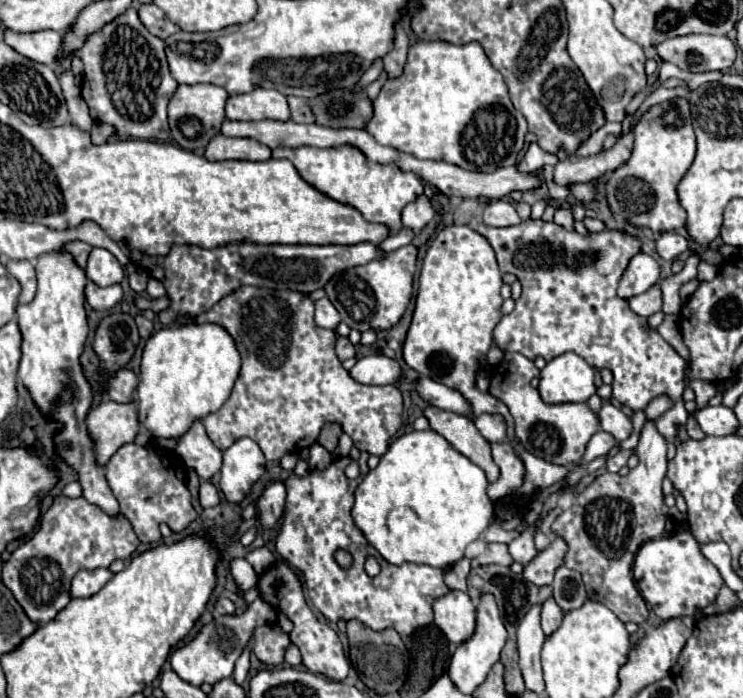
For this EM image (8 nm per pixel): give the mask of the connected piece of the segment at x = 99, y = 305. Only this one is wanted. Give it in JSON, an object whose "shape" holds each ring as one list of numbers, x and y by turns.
{"shape":[[88,281,86,285,86,301,90,303,92,309,96,311,108,311,116,303,122,301,122,287,120,285,110,285,110,287,98,287,96,283]]}

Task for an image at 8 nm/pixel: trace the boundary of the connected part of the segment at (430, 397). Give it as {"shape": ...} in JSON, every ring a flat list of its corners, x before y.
{"shape":[[420,377,416,383,416,389,422,399,426,399,430,405,434,405,438,409,454,411,460,415,472,415,470,401,456,389,450,389,430,377]]}

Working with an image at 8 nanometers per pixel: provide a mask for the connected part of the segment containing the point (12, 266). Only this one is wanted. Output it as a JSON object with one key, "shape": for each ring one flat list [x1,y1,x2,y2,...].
{"shape":[[8,261,6,269,12,277,18,279,22,293,18,297,18,303,30,303,36,295,36,271,30,261]]}

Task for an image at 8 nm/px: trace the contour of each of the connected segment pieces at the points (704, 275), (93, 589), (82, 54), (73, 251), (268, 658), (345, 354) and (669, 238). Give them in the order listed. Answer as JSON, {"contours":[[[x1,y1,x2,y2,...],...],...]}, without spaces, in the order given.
{"contours":[[[702,261,698,265,698,281,710,281,710,279,716,277,716,273,718,273,718,269,714,265,710,265,710,263]],[[92,569,92,571,78,571,72,579,72,597,92,597,98,593,108,581,112,579,112,573,108,569]],[[134,7,106,23,100,31,90,33,74,55,84,63,82,97,90,107,92,119,110,123,118,135,132,139,166,141,170,137,166,107,178,83,168,71,164,41,142,25]],[[68,241,62,249,68,251,68,253,74,257,74,261,76,261,76,265,78,265,80,269,84,269,84,267,86,267,88,253,90,253,92,247,90,247,88,243,84,243,84,241]],[[262,625,254,629,252,651,266,667,278,665,284,659,284,651,290,645,290,637,280,631,278,625]],[[338,337,338,341,336,341,336,355,338,355,338,359,340,361,346,361,346,359,350,359,350,357,354,357,354,347,352,347,352,343,348,341,348,337]],[[662,233,658,239,656,239,656,251,662,259,668,259,668,261,674,261,678,259,684,251,688,249,688,241,686,237,678,235,678,233]]]}

